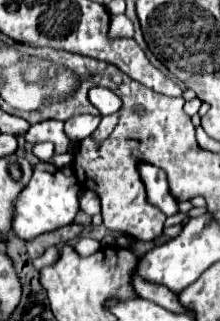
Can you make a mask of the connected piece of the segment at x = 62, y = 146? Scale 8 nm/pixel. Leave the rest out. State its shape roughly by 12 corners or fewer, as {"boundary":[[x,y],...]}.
{"boundary":[[58,119],[34,123],[24,135],[28,143],[50,141],[56,153],[70,151],[72,141]]}

